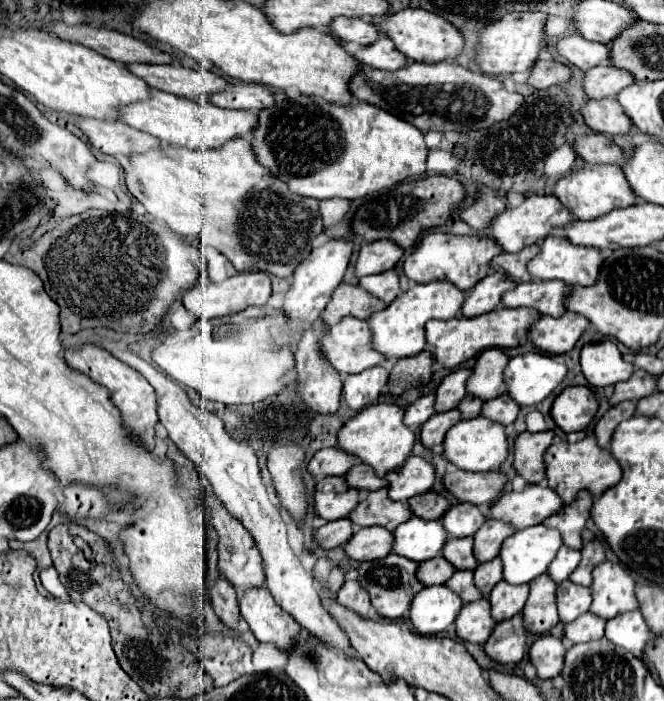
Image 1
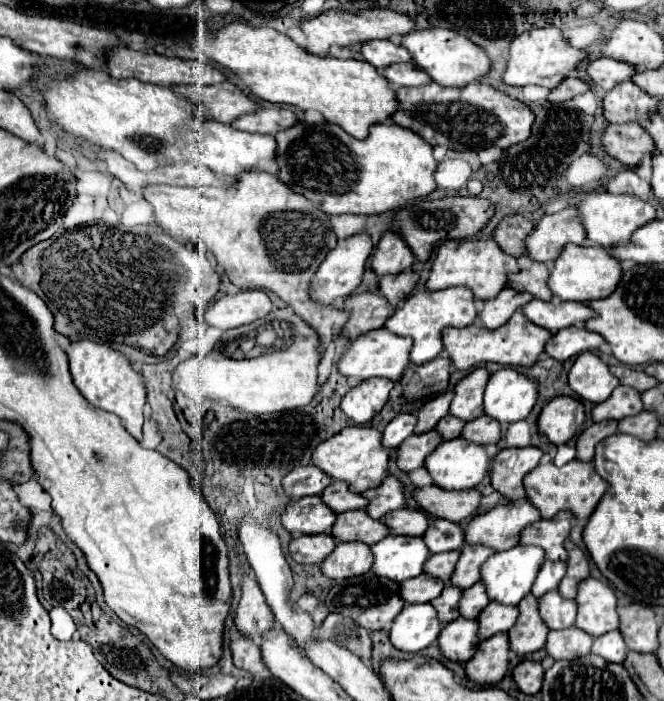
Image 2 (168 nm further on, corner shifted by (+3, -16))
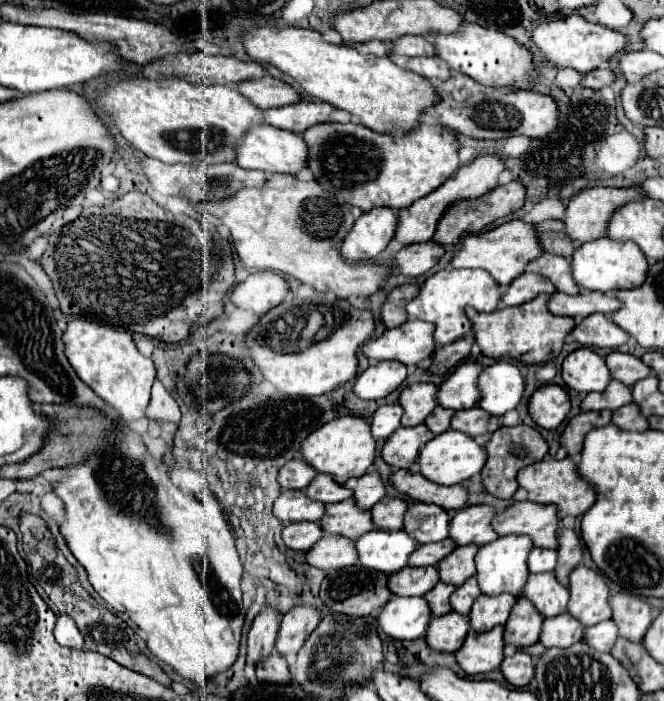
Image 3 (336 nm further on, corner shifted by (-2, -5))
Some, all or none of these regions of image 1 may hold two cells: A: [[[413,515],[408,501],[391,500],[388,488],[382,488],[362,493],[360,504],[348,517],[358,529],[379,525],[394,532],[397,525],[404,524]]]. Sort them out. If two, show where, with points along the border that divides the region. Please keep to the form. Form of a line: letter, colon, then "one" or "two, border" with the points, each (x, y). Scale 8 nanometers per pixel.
A: one

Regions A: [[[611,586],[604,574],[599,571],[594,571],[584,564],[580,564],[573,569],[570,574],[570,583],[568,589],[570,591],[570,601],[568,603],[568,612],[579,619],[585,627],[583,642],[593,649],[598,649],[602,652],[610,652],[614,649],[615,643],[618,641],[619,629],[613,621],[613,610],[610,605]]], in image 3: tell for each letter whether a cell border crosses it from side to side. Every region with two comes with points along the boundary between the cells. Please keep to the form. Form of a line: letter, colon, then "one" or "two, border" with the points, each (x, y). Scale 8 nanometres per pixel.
A: two, border (612, 618), (601, 620), (597, 624), (585, 628)

